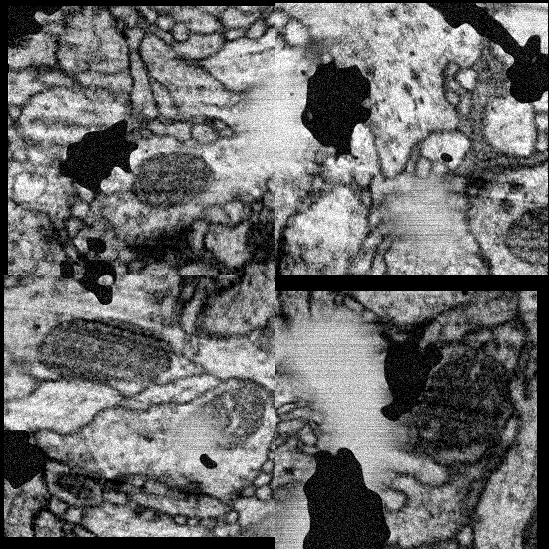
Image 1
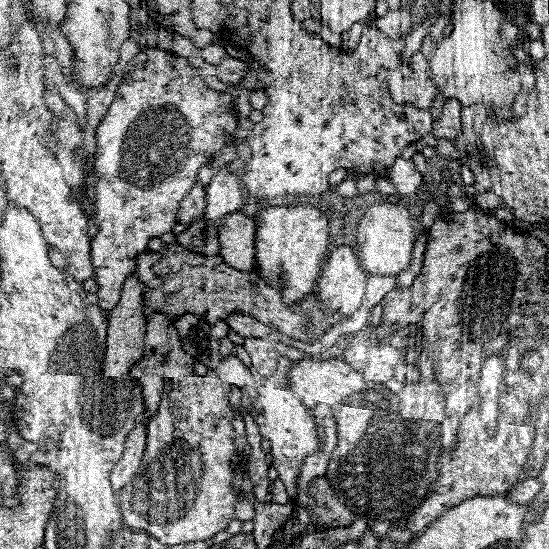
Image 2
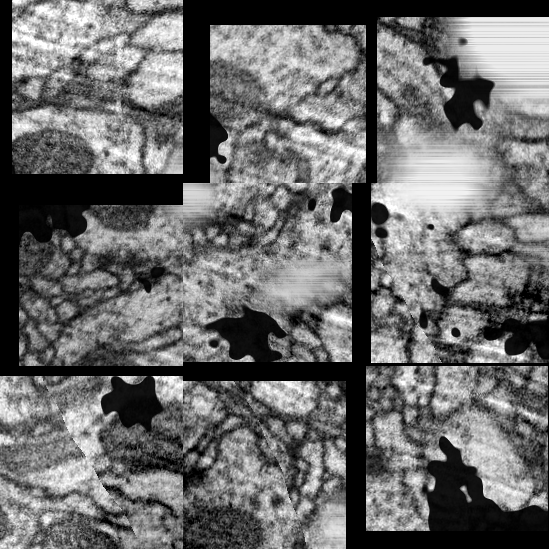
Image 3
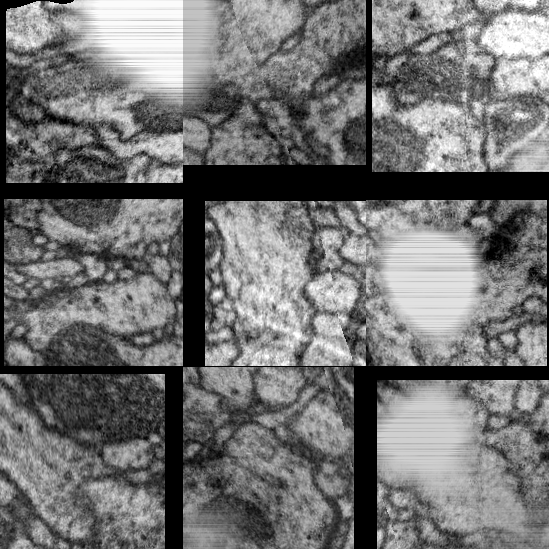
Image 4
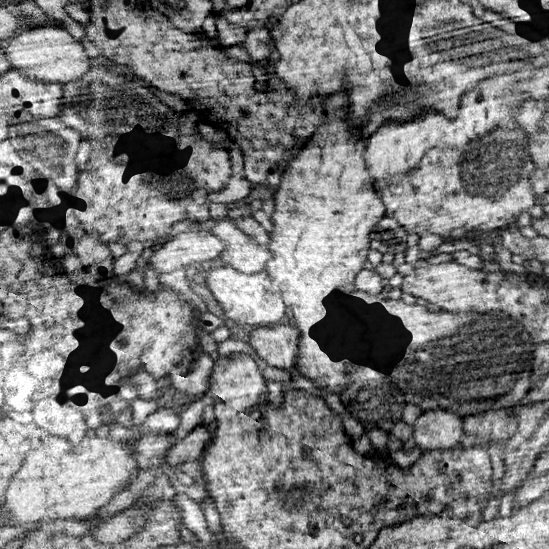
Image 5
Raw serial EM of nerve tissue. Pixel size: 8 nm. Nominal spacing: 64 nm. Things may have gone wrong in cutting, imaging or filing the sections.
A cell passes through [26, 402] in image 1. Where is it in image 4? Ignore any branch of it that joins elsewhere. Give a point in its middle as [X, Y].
[174, 147]

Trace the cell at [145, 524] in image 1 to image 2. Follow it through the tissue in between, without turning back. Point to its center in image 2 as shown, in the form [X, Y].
[288, 423]

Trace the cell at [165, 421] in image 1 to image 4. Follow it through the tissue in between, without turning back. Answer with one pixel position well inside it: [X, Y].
[123, 215]

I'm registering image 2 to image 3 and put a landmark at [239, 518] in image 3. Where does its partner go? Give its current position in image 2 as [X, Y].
[472, 283]

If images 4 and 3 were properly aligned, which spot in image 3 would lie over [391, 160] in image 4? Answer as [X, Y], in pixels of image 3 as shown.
[56, 168]

